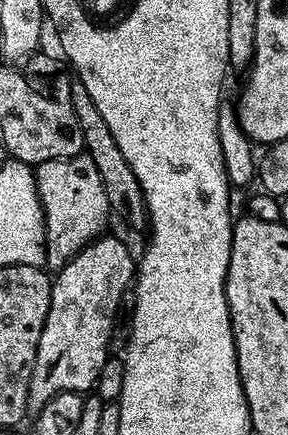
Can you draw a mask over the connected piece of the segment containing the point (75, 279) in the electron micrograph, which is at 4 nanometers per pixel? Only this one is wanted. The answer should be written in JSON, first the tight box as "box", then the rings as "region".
{"box":[28,234,138,410],"region":[[[105,234],[101,236],[99,240],[93,242],[93,244],[86,245],[65,268],[61,268],[55,273],[52,282],[52,297],[50,298],[50,314],[46,314],[46,326],[42,326],[42,338],[38,338],[38,358],[34,358],[34,374],[30,374],[30,394],[28,395],[29,409],[38,410],[42,406],[46,406],[46,402],[50,402],[50,398],[54,398],[54,394],[62,394],[63,392],[78,392],[84,394],[89,390],[95,389],[98,370],[102,370],[102,366],[110,358],[112,327],[115,326],[118,319],[118,313],[116,313],[116,311],[121,311],[124,294],[133,287],[134,277],[137,271],[138,264],[134,256],[132,260],[131,250],[128,249],[118,237]]]}

